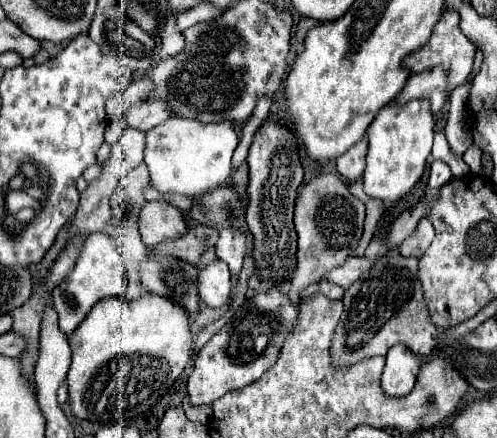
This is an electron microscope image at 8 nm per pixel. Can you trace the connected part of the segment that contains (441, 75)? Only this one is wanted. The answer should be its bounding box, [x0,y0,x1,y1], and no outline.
[397,66,449,112]

